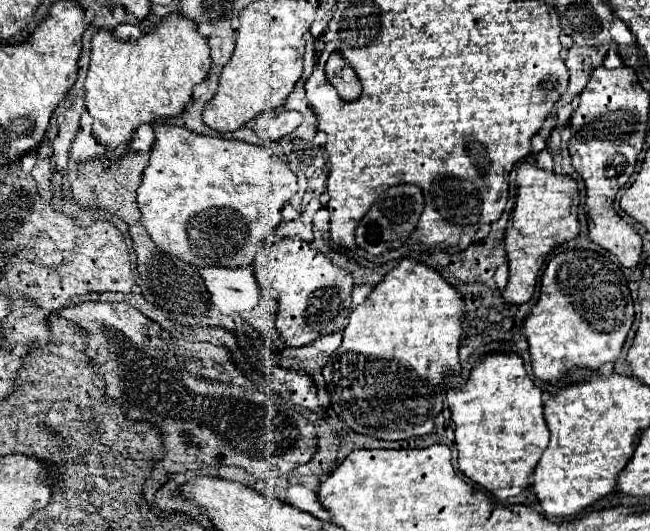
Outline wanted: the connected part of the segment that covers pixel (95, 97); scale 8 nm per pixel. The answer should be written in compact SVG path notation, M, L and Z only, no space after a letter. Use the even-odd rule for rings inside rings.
M180 13L166 15L152 33L146 33L134 41L122 41L112 31L100 29L92 37L90 67L84 83L86 109L94 117L94 137L104 143L104 147L118 147L120 143L130 141L136 127L180 115L192 97L192 87L208 77L210 67L212 63L208 41L198 33L196 23Z

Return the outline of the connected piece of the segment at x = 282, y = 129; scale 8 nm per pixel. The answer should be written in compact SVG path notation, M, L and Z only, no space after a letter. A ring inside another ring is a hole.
M274 109L260 113L254 119L254 131L258 137L268 139L268 141L278 141L284 135L292 133L298 125L302 123L302 115L298 111L288 111L288 109Z

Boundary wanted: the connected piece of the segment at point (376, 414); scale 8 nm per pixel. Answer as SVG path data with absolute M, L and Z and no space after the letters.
M402 259L374 287L368 299L352 309L350 323L344 329L344 341L328 357L328 363L322 369L336 415L356 433L376 439L400 441L430 433L434 419L444 405L444 373L450 367L460 367L458 345L464 315L464 297L456 287L452 287L436 269L414 259Z

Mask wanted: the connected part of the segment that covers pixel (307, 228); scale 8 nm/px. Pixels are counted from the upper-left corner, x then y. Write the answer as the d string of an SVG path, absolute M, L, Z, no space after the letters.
M300 217L296 221L280 223L276 229L276 239L286 239L286 237L304 237L306 241L312 241L312 221L310 217Z

